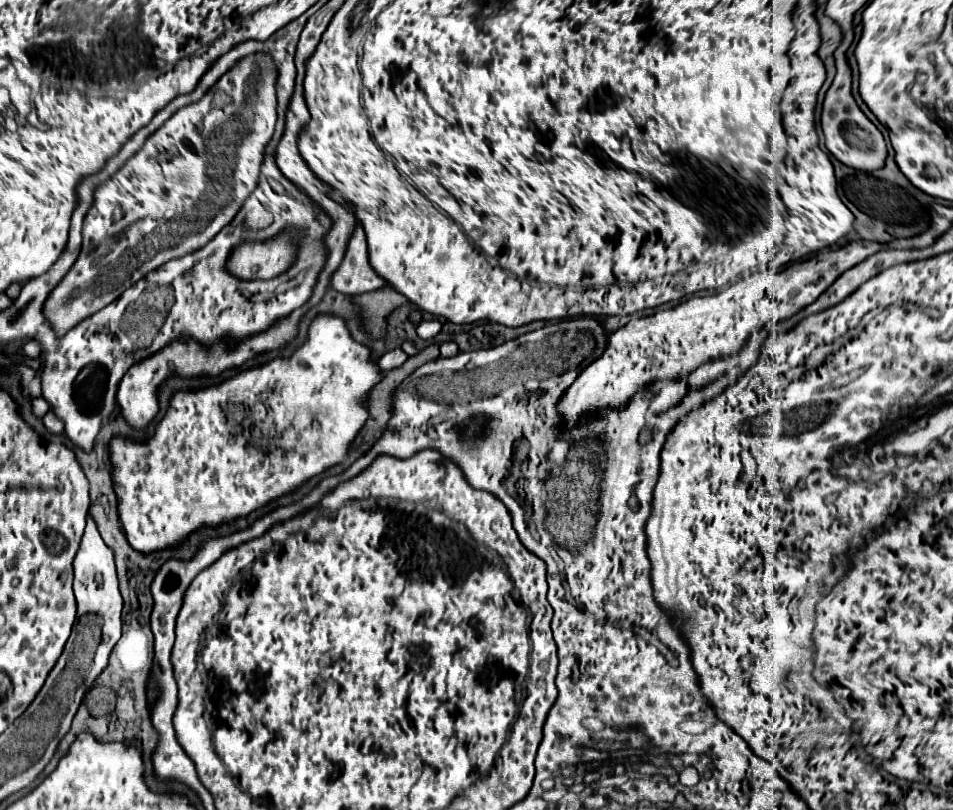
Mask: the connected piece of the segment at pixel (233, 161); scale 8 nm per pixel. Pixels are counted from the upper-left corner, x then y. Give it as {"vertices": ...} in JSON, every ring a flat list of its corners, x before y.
{"vertices":[[252,55,252,59,244,59,244,63,240,63,240,67,232,67,218,83,216,87,212,87,212,91,208,91,208,95,204,95,204,99,200,99,200,103,192,103,192,107,182,107,180,111,176,111,176,115,172,115,172,119,168,119,156,133,152,133,152,139,148,139,148,143,144,143,144,147,104,185,100,185,94,193,94,205,88,211,86,219,84,219,84,245,80,251,78,261,74,263,74,267,70,269,70,273,60,281,60,285,52,291,52,295,46,301,44,313,50,319,50,323,54,323,54,329,58,335,64,335,68,329,72,329,78,321,90,317,92,313,100,311,102,307,106,307,108,303,112,303,114,299,118,299,132,283,136,283,138,279,146,277,150,271,158,269,160,265,164,265,166,261,192,253,196,249,200,249,204,243,208,243,208,239,212,239,222,227,226,227,236,213,240,211,242,203,248,199,248,195,256,189,258,183,258,175,260,175,260,165,264,159,264,147,268,145,272,133,274,133,274,125,276,125,276,69,272,67,272,59,268,55]]}

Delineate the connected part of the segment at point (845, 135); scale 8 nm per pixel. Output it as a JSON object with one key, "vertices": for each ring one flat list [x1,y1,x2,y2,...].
{"vertices":[[836,59,836,77,832,81,832,87,828,89,824,103,822,103,822,115,820,125,824,131,824,145,826,149,846,167,858,169,858,171,876,171,884,167,886,159,886,143,882,133,874,123,868,121,868,117,858,109,850,89,852,89,852,71,846,59]]}

